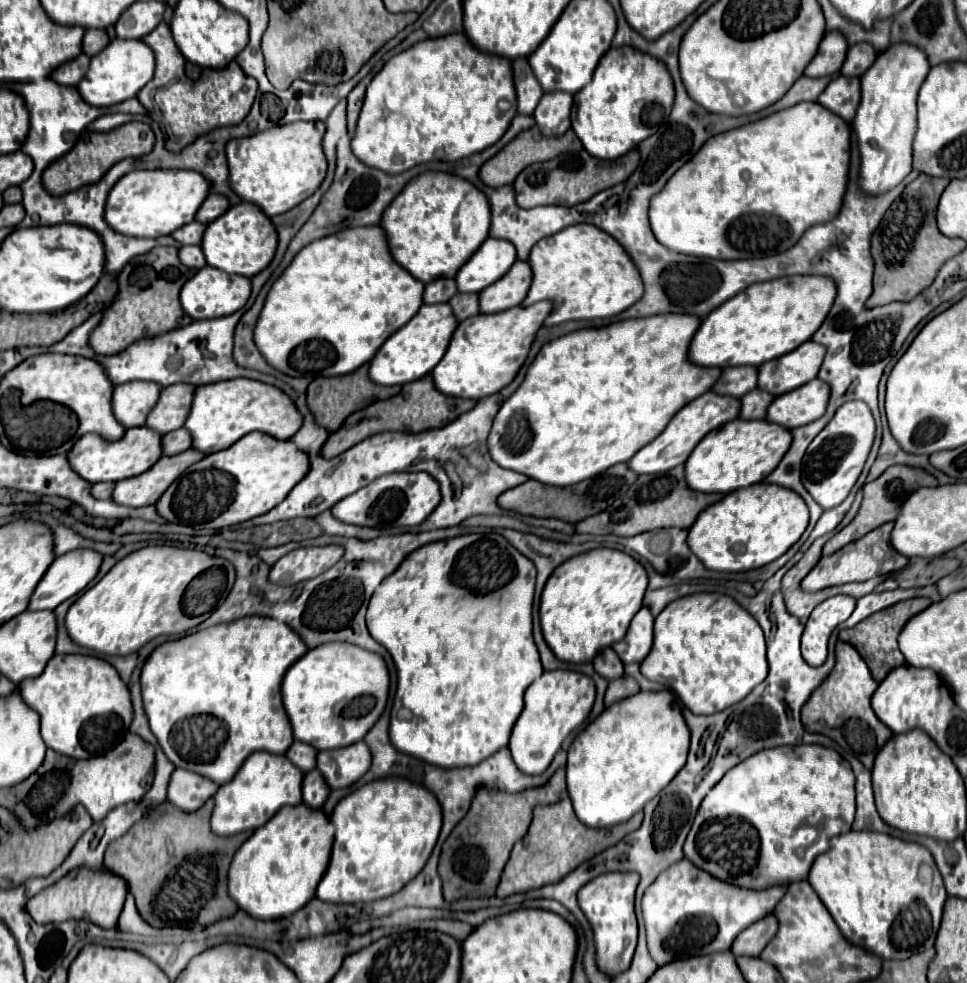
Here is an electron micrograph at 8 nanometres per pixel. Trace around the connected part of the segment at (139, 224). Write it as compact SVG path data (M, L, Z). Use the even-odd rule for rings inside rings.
M189 169L131 171L123 175L109 191L105 205L105 219L117 233L129 237L155 239L161 235L171 235L177 227L191 223L207 195L209 195L209 183L197 171Z

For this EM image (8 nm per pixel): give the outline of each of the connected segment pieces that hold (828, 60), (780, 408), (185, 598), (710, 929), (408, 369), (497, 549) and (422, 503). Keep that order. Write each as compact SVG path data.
M837 31L825 33L817 55L811 59L811 63L805 69L807 77L825 77L835 75L841 71L841 65L845 61L849 43L845 35L837 35Z
M813 379L803 387L793 389L791 393L775 397L775 401L769 405L767 419L787 429L811 423L813 419L819 419L825 413L829 393L831 391L825 381Z
M147 545L117 561L99 583L89 587L69 607L65 625L69 637L81 647L93 649L101 655L129 655L139 651L147 641L159 635L179 635L191 627L197 627L203 621L203 617L199 615L211 613L219 605L219 599L227 591L227 583L233 577L235 577L233 565L227 559L211 557L205 551L195 551L195 549Z
M681 859L681 863L665 869L643 895L649 953L661 967L677 959L727 951L743 929L775 909L785 891L787 885L769 887L765 891L745 891L731 883L721 883L721 879L713 879L713 875L701 871L689 863L689 859Z
M447 303L423 305L405 327L395 331L383 343L383 347L377 351L377 355L371 361L369 377L379 385L403 385L421 379L423 375L431 373L433 367L443 359L457 325L459 325L457 317L453 315L453 309Z
M495 531L489 533L467 533L459 537L451 537L437 543L427 543L425 547L419 547L393 571L393 575L385 577L377 591L371 595L371 603L367 609L367 629L373 639L377 639L393 657L397 667L397 693L391 709L391 743L413 757L419 757L431 765L439 767L465 767L465 765L477 765L481 759L487 759L501 747L509 743L511 729L517 721L517 717L523 711L523 693L525 689L543 673L539 651L533 641L531 633L531 607L533 607L533 591L535 591L535 567L533 563L521 555L513 545L507 543L507 539Z
M389 473L361 487L353 495L331 507L331 513L343 523L365 527L411 527L423 523L439 505L439 483L429 473Z

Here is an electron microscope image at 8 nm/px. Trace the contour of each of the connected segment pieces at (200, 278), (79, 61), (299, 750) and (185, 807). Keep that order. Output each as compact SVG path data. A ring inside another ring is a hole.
M205 265L199 269L181 289L181 305L185 313L193 319L211 319L223 317L239 311L251 295L251 279L243 275L229 275L225 271L217 271L215 267Z
M81 53L77 59L71 59L69 63L57 67L57 71L53 71L51 77L59 85L77 85L83 79L87 69L89 69L89 57Z
M295 741L291 747L289 747L289 751L287 751L287 757L303 771L303 773L307 773L307 771L311 771L311 769L315 769L315 763L317 763L317 749L315 747L311 747L309 743L301 743L301 741Z
M175 769L169 783L167 799L181 811L197 811L203 803L217 793L219 785L193 771Z

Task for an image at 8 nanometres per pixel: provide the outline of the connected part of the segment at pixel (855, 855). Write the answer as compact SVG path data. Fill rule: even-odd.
M847 831L845 835L833 837L829 851L821 853L815 859L807 881L811 883L823 905L829 909L845 939L853 945L865 947L883 959L907 959L933 947L947 891L929 849L925 849L923 845L907 843L899 837L877 831Z

